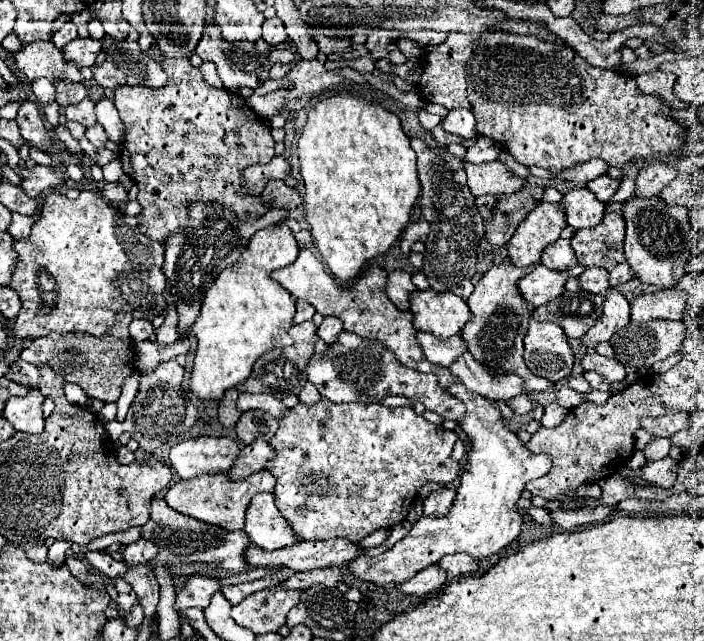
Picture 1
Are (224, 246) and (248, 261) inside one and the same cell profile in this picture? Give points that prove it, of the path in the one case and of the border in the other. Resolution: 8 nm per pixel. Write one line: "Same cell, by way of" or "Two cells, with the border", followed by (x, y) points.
Two cells, with the border (211, 285), (225, 268), (231, 267), (231, 264), (234, 264), (239, 259), (241, 252), (250, 242), (251, 236), (255, 232), (268, 227)

